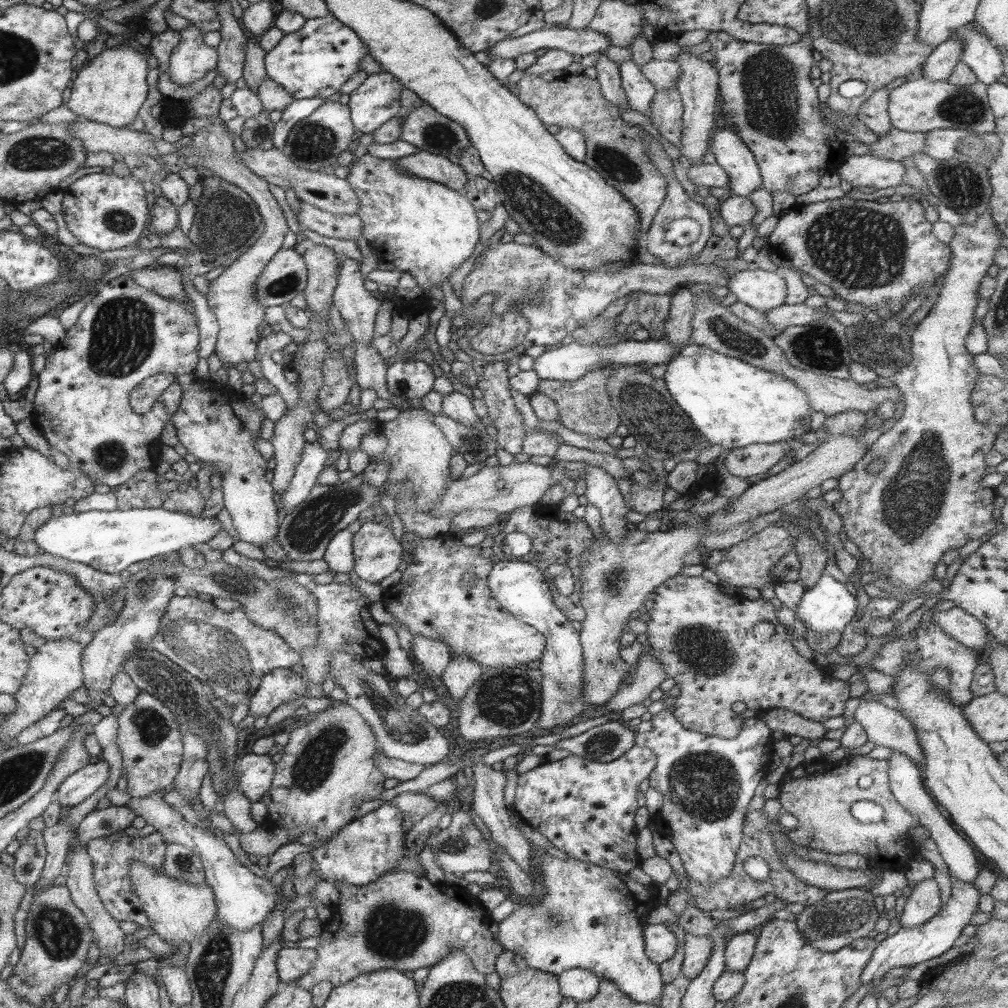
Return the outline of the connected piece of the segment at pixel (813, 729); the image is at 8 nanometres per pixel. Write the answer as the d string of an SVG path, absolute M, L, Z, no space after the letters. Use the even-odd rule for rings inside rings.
M769 710L759 716L771 730L781 730L787 736L799 736L803 740L823 740L829 730L823 728L819 722L811 722L791 710Z

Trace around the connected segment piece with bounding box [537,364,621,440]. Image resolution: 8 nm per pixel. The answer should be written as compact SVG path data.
M601 366L601 368L593 368L589 374L585 374L585 378L579 378L575 382L555 382L555 380L541 380L537 386L537 394L545 394L549 396L555 404L557 404L557 412L559 412L559 422L563 428L575 432L575 434L585 434L589 438L599 438L599 440L607 440L615 434L619 424L617 414L611 410L609 402L607 402L607 394L605 394L605 380L607 376L617 370L617 366Z

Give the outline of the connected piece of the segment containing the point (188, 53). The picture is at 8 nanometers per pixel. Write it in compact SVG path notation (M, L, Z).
M189 26L179 32L179 46L171 52L169 76L171 84L189 84L201 80L211 68L217 66L217 50L209 48L201 40L201 32L195 26Z

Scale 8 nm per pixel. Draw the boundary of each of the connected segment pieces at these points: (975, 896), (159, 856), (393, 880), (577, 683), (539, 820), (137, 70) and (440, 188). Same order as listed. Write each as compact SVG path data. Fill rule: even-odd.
M951 882L951 896L947 898L945 904L941 904L939 912L927 920L925 924L919 924L915 928L899 928L893 936L885 938L883 942L879 942L879 946L875 948L871 960L867 962L863 974L861 974L861 984L869 984L871 980L877 980L877 976L885 976L885 972L889 968L903 968L907 964L921 964L927 962L929 958L937 958L939 954L947 952L953 948L955 940L963 934L965 926L969 926L971 918L979 912L979 898L983 894L973 886L973 884L965 884L965 882Z
M151 834L145 838L131 838L131 836L123 836L117 842L107 842L105 838L97 838L87 842L85 846L85 854L91 860L91 868L93 868L93 884L97 888L99 900L103 902L103 908L107 910L107 914L115 920L115 922L133 922L139 928L149 928L147 914L143 912L143 906L139 902L139 898L133 892L133 884L129 880L129 870L127 864L131 860L139 862L139 864L147 864L147 866L163 866L163 854L167 854L167 844L161 840L161 834Z
M395 870L391 874L385 874L381 880L369 882L367 886L351 886L351 884L335 884L339 890L339 902L333 906L331 920L323 924L323 930L319 934L319 946L317 950L317 964L305 974L305 978L299 978L295 982L297 988L307 988L311 992L313 986L319 986L319 982L329 980L333 988L343 986L351 980L355 980L359 974L367 974L373 970L417 970L427 966L437 966L441 960L449 958L451 954L467 954L471 958L471 964L481 974L497 972L495 964L499 956L503 954L501 944L495 944L495 940L489 934L489 918L485 918L485 912L473 902L459 902L463 894L453 894L451 888L445 888L447 892L441 892L441 888L431 886L427 880L417 878L405 870Z
M507 558L503 562L493 562L493 568L487 578L487 586L491 590L491 596L517 620L533 626L539 630L545 638L545 650L539 658L539 692L541 692L541 702L539 702L539 718L535 724L535 734L549 734L553 728L571 724L571 720L579 714L583 714L591 704L583 696L583 648L579 642L579 632L571 628L571 622L563 616L559 608L553 606L545 576L541 570L529 562L521 562L519 558Z
M633 746L623 756L619 756L613 762L591 762L579 756L567 756L557 762L543 762L541 766L519 774L517 788L515 788L515 800L513 800L513 812L519 816L519 820L537 832L541 832L553 848L563 852L569 858L589 862L595 866L603 866L611 872L633 872L635 866L641 864L641 858L637 856L637 828L633 822L635 810L639 808L635 804L635 792L639 788L641 780L647 780L651 770L655 768L655 752L651 748Z
M105 44L105 50L101 50L79 68L71 86L71 96L67 98L65 106L81 120L91 120L111 128L123 128L135 120L137 110L145 100L145 72L147 60L137 50L125 44Z
M363 154L361 158L353 160L345 172L345 182L349 182L355 196L359 198L359 212L355 216L363 222L363 238L377 252L379 262L391 262L397 270L409 272L421 290L447 280L447 274L453 272L473 252L481 230L479 220L475 218L475 206L467 202L467 196L461 196L457 190L451 190L439 182L409 176L403 172L403 166L397 160L377 158L373 154Z

